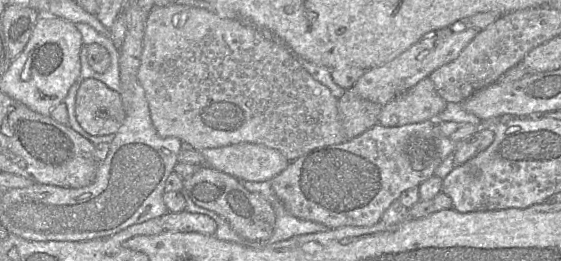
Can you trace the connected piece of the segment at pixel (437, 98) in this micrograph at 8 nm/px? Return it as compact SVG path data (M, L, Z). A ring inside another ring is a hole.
M424 78L414 87L382 107L378 124L400 127L407 124L437 120L447 102L438 94L430 78Z

